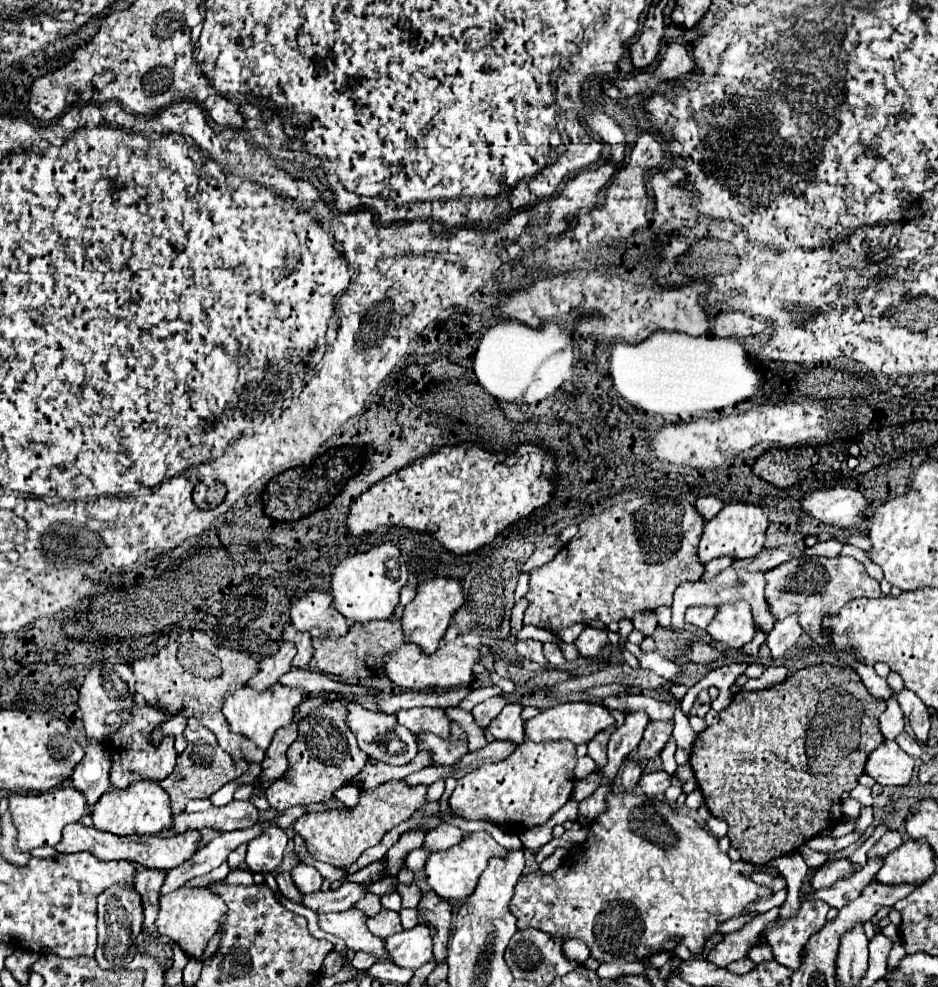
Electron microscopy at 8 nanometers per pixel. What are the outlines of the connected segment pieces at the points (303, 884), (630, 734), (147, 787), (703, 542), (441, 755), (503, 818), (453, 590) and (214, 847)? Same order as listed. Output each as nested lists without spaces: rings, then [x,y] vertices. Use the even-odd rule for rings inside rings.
[[[300,863],[300,865],[296,865],[296,867],[290,871],[290,875],[292,875],[294,885],[300,889],[300,893],[320,891],[322,877],[320,877],[320,873],[318,873],[314,867]]]
[[[632,711],[630,715],[626,715],[624,725],[612,733],[608,743],[608,765],[600,769],[610,781],[614,781],[618,769],[624,765],[630,751],[638,747],[648,721],[650,717],[644,711]]]
[[[134,781],[128,789],[110,789],[106,791],[98,803],[90,811],[92,825],[98,831],[108,831],[118,837],[126,835],[148,835],[160,833],[172,825],[172,811],[170,811],[170,797],[160,789],[156,781]]]
[[[750,503],[726,505],[714,519],[706,521],[704,533],[700,539],[700,547],[698,547],[698,557],[702,563],[708,563],[708,561],[722,557],[722,555],[732,555],[734,559],[754,557],[764,547],[766,527],[768,527],[768,517],[762,511],[762,507],[750,505]]]
[[[452,721],[450,737],[442,739],[432,733],[418,733],[416,735],[418,751],[430,753],[430,765],[456,765],[468,753],[468,737],[464,729]]]
[[[524,739],[508,759],[482,765],[458,779],[450,797],[450,807],[464,819],[484,819],[504,833],[520,835],[530,827],[546,823],[570,799],[574,767],[576,745],[572,745],[572,741],[534,743]]]
[[[436,577],[432,581],[420,583],[416,587],[416,597],[406,605],[402,615],[402,629],[408,635],[408,641],[420,645],[424,653],[436,651],[440,639],[444,637],[452,621],[452,615],[456,613],[458,607],[462,607],[462,603],[464,603],[462,581],[456,577]]]
[[[258,823],[254,825],[252,829],[244,829],[244,831],[230,831],[230,833],[220,833],[214,841],[210,841],[206,847],[198,849],[188,861],[184,861],[182,865],[170,869],[166,873],[166,879],[164,879],[164,885],[160,889],[160,895],[166,895],[166,893],[172,893],[176,889],[180,889],[186,881],[198,877],[198,875],[206,875],[210,873],[212,869],[220,867],[228,853],[232,849],[236,849],[238,845],[242,843],[250,843],[252,839],[256,839],[260,835],[260,829],[268,827],[268,823]]]

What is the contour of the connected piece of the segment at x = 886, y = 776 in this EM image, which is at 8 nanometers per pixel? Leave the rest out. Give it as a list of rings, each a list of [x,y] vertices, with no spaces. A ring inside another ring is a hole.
[[[884,741],[866,763],[866,773],[880,785],[908,785],[914,771],[914,759],[904,753],[896,741]]]

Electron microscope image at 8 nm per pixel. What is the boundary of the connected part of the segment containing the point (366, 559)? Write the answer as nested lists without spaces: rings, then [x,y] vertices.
[[[390,541],[380,543],[370,551],[356,553],[338,561],[330,577],[330,591],[334,597],[332,605],[352,621],[388,619],[398,605],[398,593],[404,587],[406,579],[408,579],[408,565],[404,563],[400,549]]]

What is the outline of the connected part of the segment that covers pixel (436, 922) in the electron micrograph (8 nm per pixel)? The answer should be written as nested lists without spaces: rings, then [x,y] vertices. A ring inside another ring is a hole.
[[[426,891],[422,893],[422,899],[418,903],[418,921],[422,925],[428,925],[432,931],[434,959],[444,961],[450,923],[452,923],[452,905],[434,891]]]

